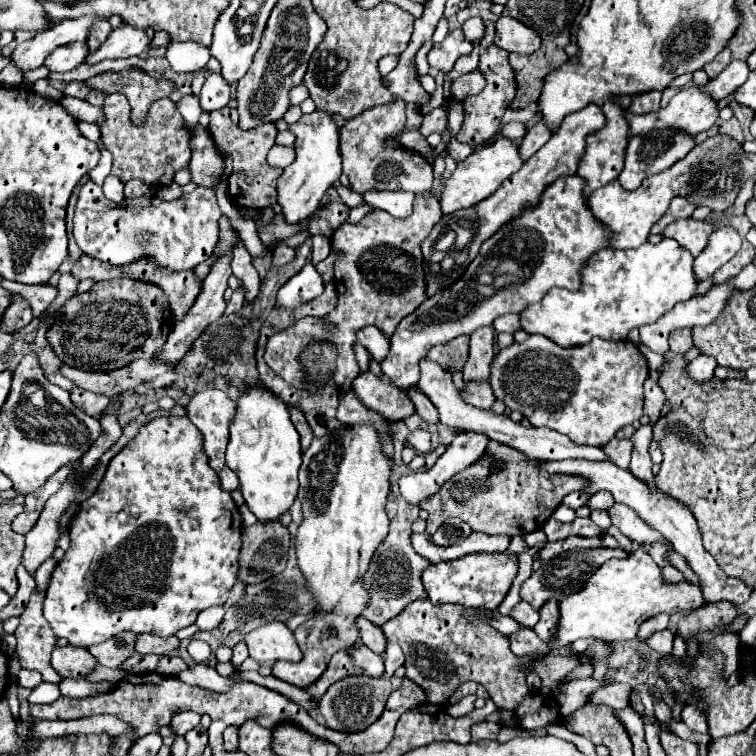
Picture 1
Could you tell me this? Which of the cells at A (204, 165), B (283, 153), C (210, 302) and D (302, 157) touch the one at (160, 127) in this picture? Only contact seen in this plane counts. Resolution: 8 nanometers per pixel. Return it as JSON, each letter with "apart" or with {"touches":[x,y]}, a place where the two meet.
{"A":{"touches":[188,145]},"B":"apart","C":"apart","D":"apart"}

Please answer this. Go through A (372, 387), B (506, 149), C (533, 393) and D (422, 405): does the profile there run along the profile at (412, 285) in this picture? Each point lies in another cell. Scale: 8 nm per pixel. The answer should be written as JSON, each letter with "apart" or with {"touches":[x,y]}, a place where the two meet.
{"A":{"touches":[353,380]},"B":{"touches":[440,208]},"C":"apart","D":"apart"}

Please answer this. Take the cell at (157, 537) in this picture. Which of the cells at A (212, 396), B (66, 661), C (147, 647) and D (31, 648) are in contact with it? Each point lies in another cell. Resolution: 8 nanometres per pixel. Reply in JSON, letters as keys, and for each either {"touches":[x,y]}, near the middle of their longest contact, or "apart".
{"A":{"touches":[207,454]},"B":{"touches":[77,646]},"C":{"touches":[157,634]},"D":{"touches":[47,619]}}

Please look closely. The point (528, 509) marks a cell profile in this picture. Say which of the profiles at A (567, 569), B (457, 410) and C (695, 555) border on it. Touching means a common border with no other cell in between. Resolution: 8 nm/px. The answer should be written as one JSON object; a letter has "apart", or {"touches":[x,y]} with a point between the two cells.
{"A":"apart","B":{"touches":[515,449]},"C":{"touches":[566,473]}}

